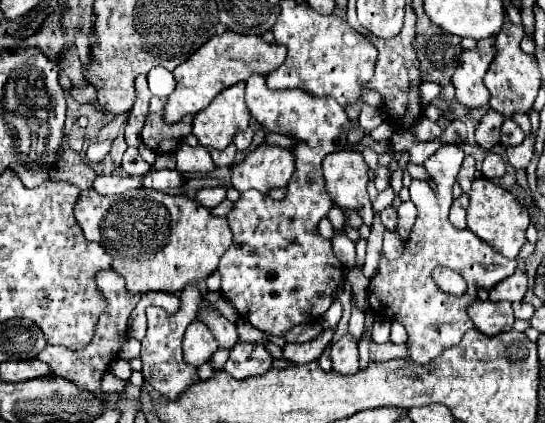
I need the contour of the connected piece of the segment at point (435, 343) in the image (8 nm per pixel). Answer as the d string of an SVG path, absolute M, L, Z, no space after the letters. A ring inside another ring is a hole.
M443 145L423 167L435 181L435 191L424 180L413 179L409 186L410 200L415 203L419 215L405 241L403 255L399 259L385 259L381 255L375 277L369 283L369 307L385 315L391 321L399 321L407 329L407 357L419 365L429 363L439 357L445 349L457 345L465 331L473 327L473 321L467 315L467 307L477 299L479 289L491 289L505 277L509 277L517 261L499 255L491 245L483 243L469 229L455 229L447 217L447 205L451 205L451 187L463 163L463 151L459 145ZM425 205L425 209L421 207ZM435 267L449 267L457 271L467 281L467 293L453 297L437 287L431 277Z

